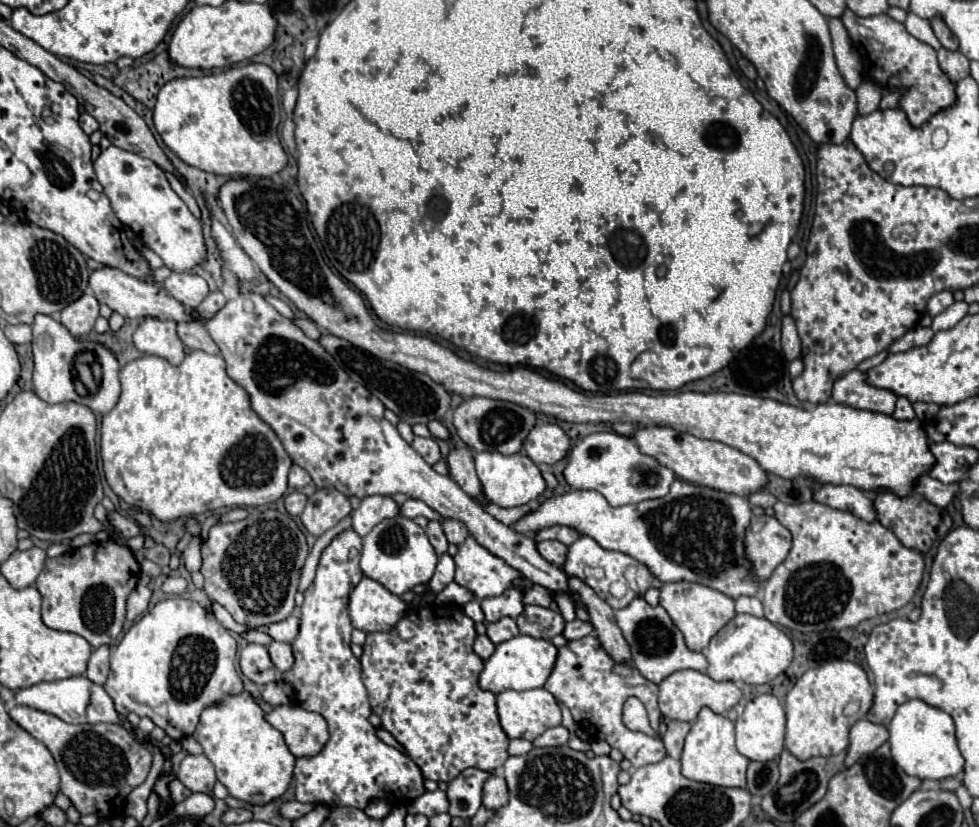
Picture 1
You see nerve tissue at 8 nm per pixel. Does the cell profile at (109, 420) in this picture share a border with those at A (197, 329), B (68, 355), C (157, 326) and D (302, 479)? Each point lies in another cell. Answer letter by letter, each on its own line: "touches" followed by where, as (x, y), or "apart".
A: touches (203, 351)
B: touches (119, 394)
C: touches (167, 360)
D: touches (287, 477)

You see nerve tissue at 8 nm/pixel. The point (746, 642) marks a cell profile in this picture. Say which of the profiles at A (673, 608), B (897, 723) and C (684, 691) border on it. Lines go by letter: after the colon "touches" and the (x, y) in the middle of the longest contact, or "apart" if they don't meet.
A: touches (718, 631)
B: apart
C: touches (719, 681)

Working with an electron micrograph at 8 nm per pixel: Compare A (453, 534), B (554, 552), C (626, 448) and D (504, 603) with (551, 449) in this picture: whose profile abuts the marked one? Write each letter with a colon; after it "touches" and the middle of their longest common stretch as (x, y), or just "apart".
A: apart
B: apart
C: touches (568, 451)
D: apart

